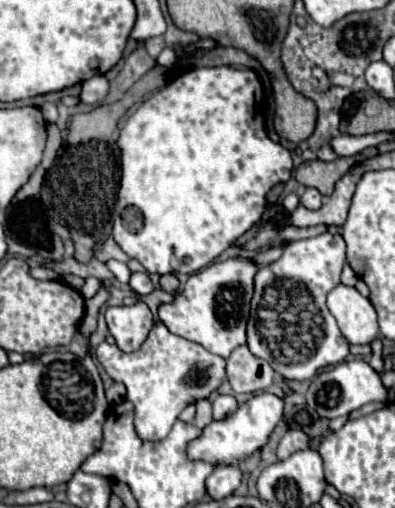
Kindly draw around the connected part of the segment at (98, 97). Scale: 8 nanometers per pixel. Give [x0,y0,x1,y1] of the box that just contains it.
[81,75,109,105]

